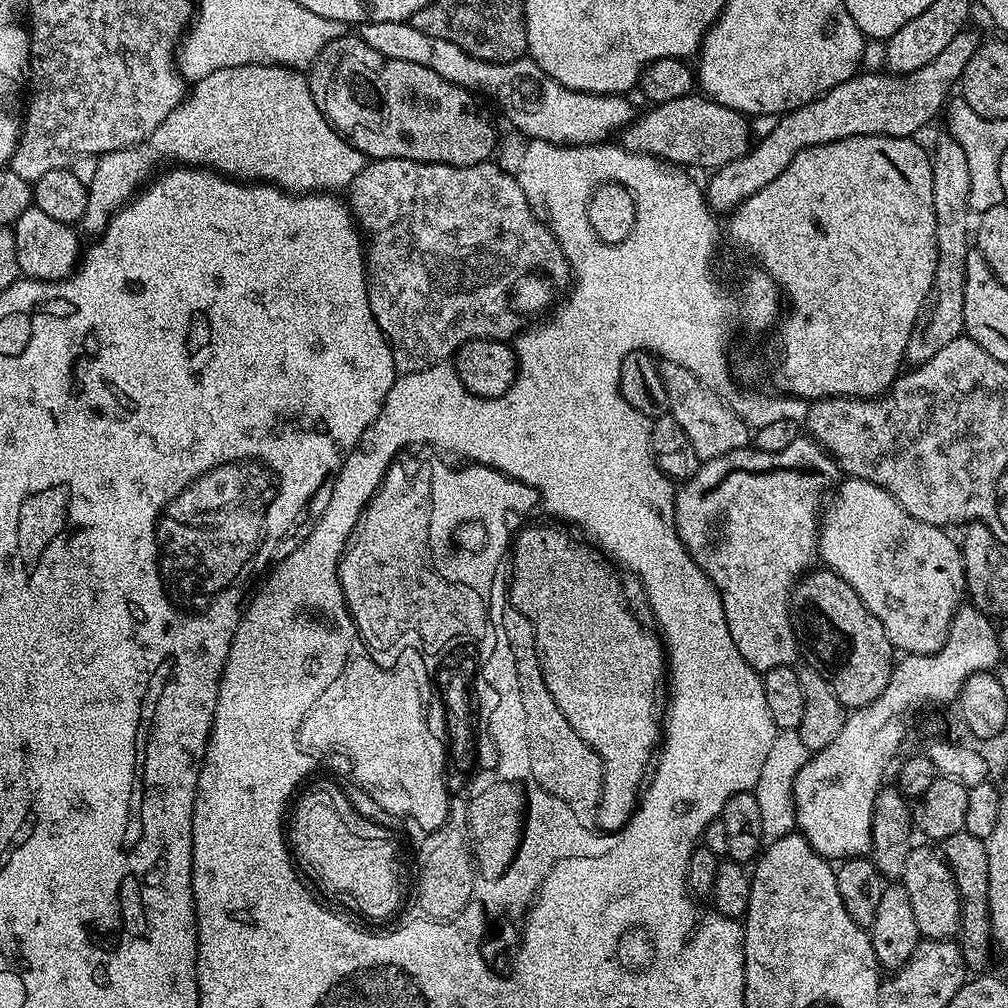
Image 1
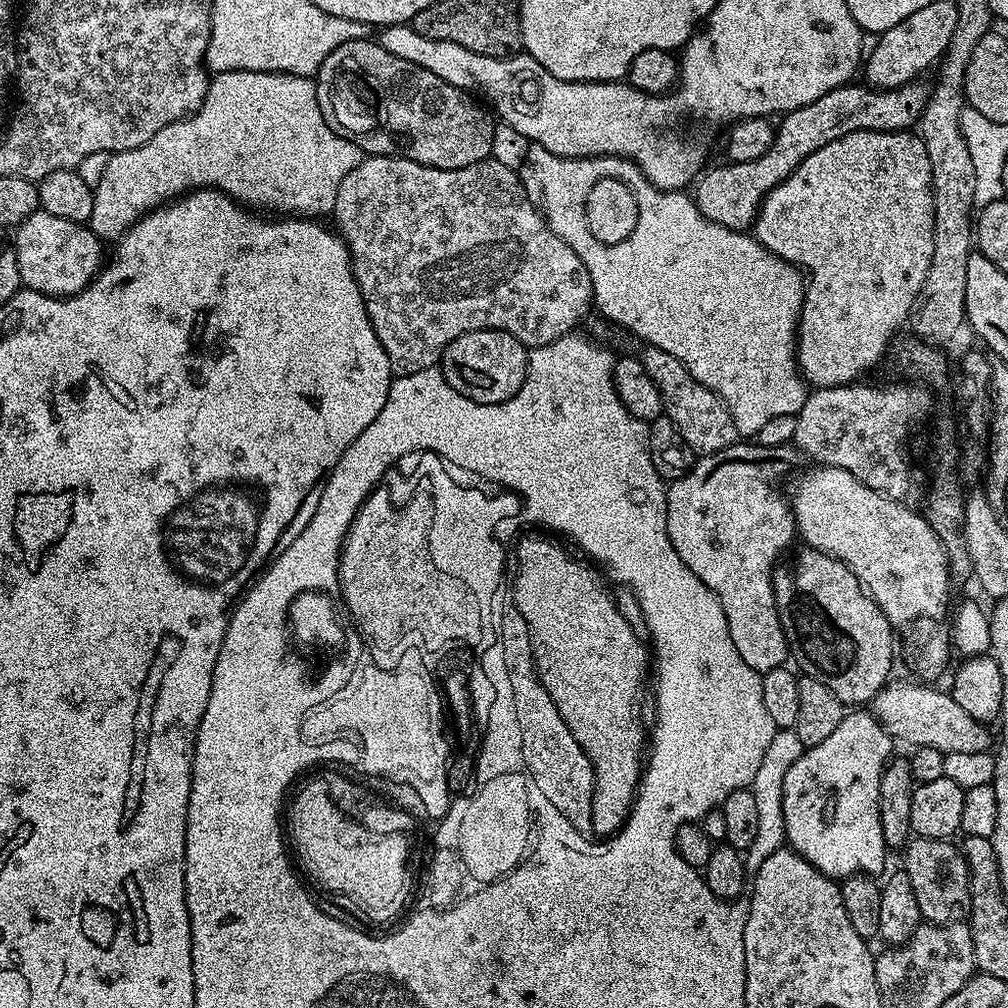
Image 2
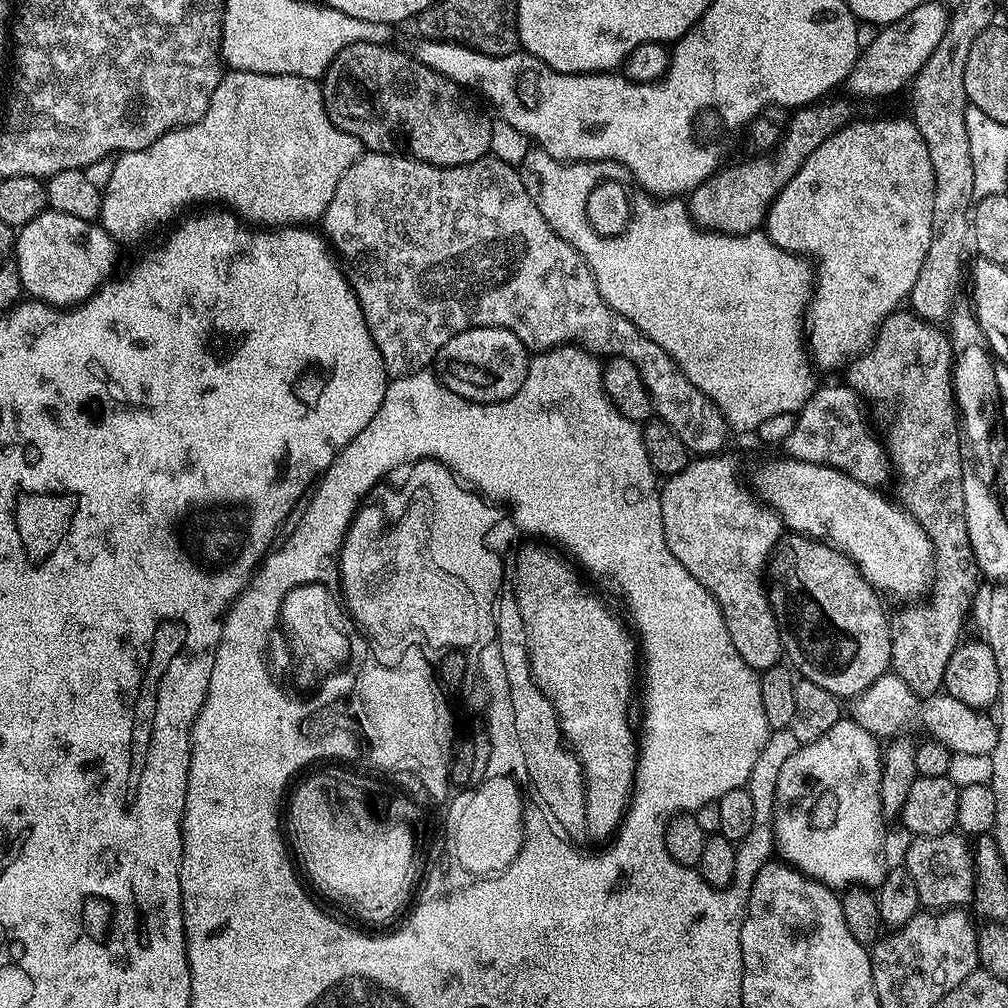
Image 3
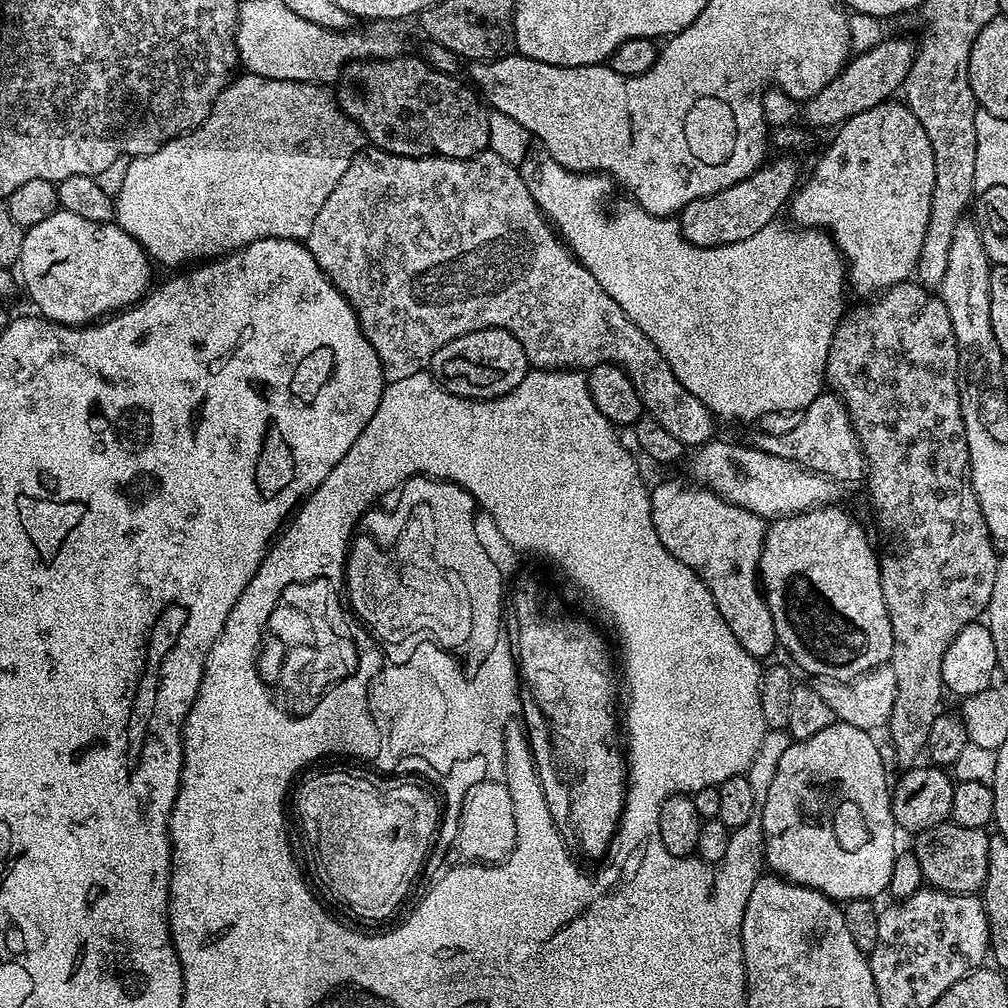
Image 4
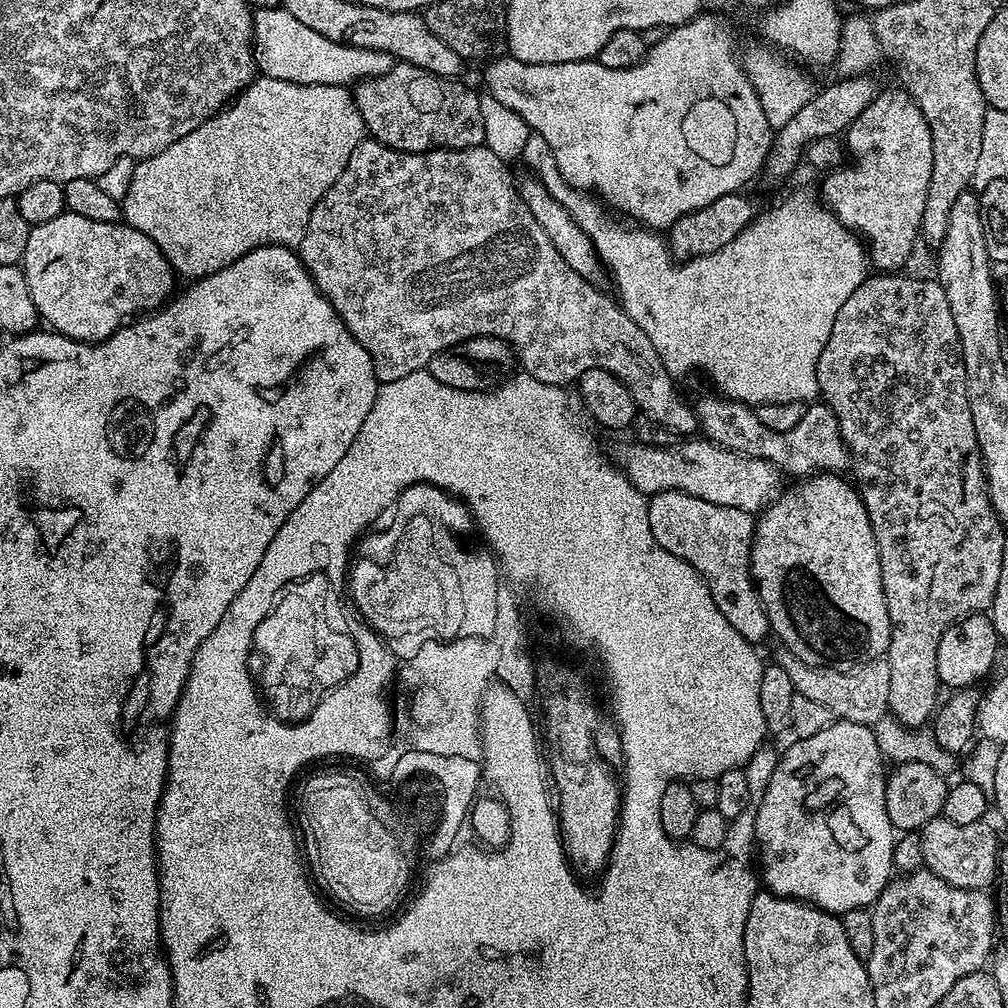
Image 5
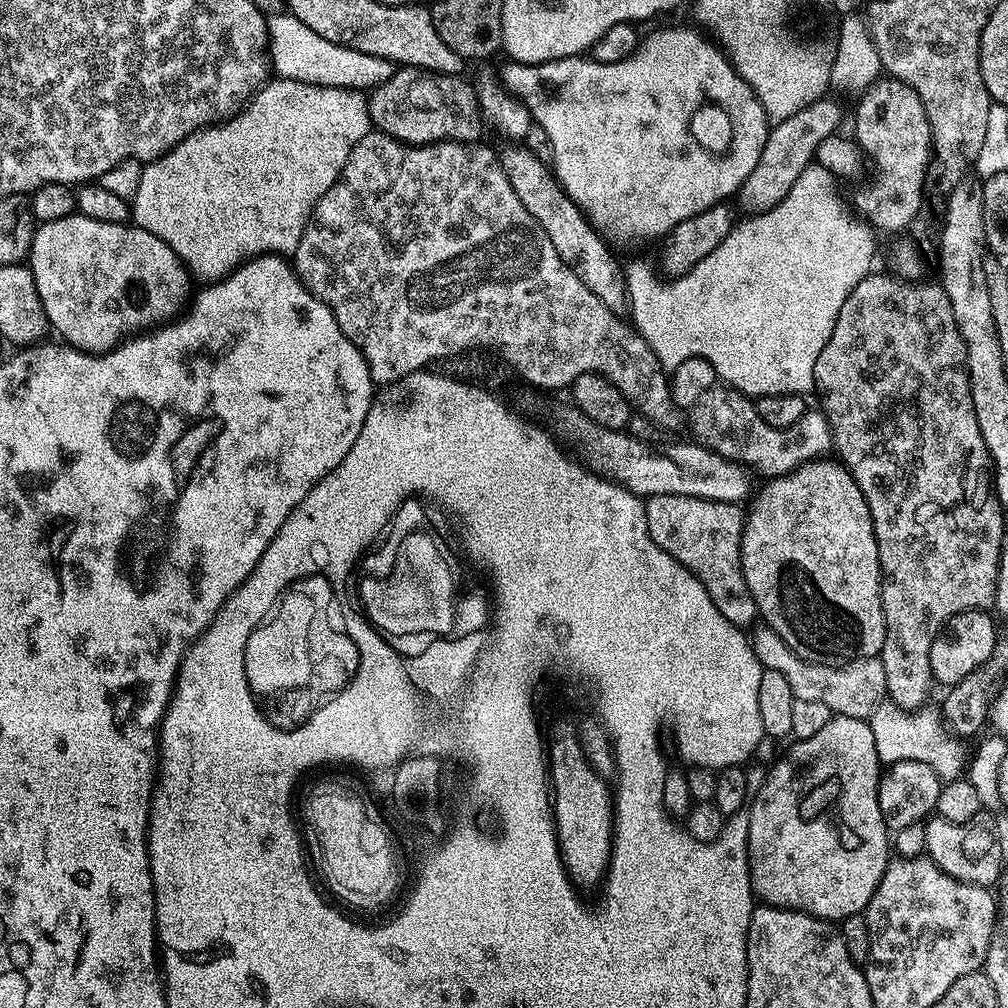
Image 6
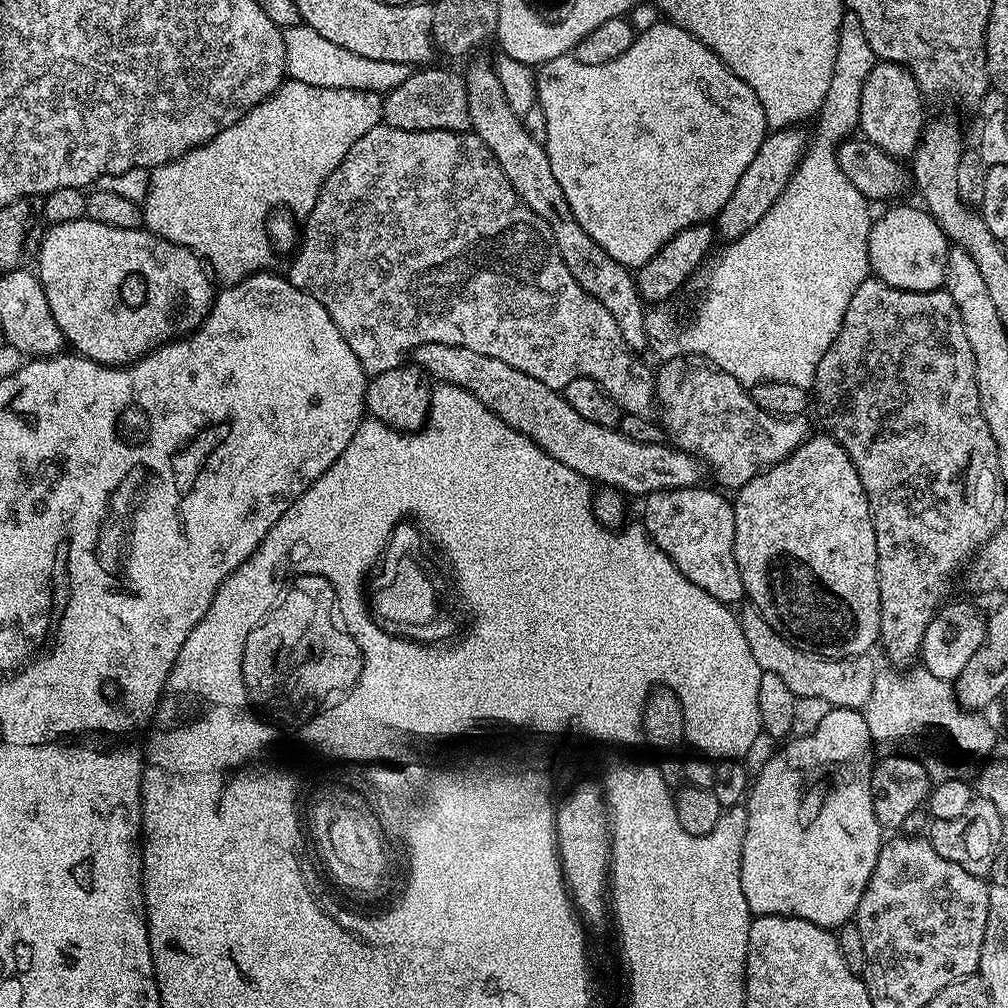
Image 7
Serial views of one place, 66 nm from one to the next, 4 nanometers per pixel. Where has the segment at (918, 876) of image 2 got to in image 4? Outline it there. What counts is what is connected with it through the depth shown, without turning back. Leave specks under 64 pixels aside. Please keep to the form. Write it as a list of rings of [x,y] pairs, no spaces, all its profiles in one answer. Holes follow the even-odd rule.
[[[945,822],[936,828],[915,833],[914,851],[924,875],[923,883],[940,892],[976,894],[983,889],[988,865],[989,833],[982,828],[967,828]]]

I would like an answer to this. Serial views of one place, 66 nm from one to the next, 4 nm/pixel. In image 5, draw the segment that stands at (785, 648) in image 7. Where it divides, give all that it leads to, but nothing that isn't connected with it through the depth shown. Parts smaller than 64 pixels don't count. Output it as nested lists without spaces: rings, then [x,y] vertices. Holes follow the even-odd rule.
[[[780,650],[774,656],[775,663],[790,674],[790,682],[794,682],[797,696],[810,698],[810,702],[818,702],[826,706],[836,720],[849,720],[855,724],[879,725],[889,711],[890,698],[890,666],[887,659],[868,660],[865,664],[855,665],[847,670],[843,668],[819,668],[813,664],[802,662],[787,650]]]

